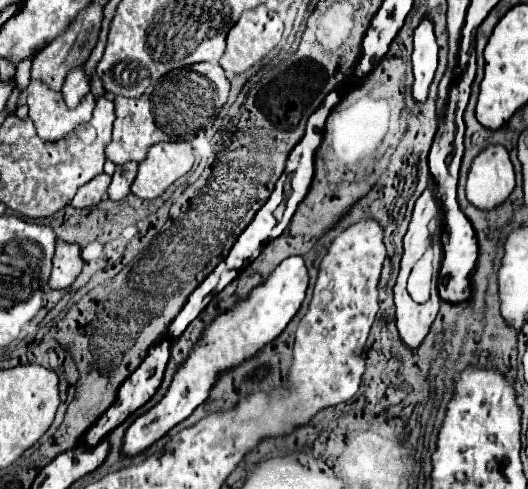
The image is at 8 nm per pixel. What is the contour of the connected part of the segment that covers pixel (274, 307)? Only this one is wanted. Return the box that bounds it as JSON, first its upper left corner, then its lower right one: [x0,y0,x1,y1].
[121,256,309,458]

